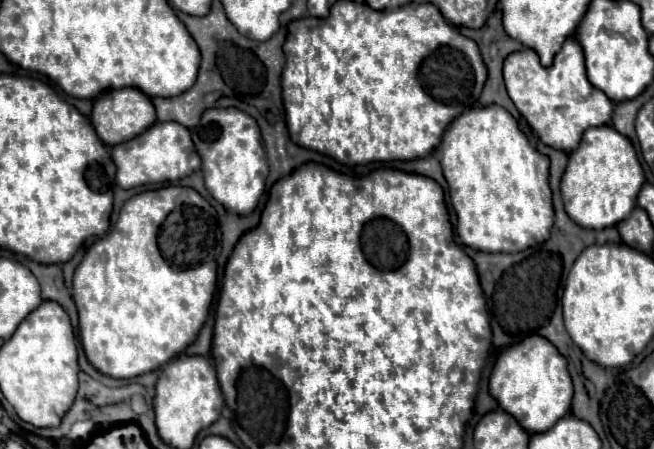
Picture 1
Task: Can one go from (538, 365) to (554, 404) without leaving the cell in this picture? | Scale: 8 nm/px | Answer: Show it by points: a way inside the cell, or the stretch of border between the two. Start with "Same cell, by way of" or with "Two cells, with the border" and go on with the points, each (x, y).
Same cell, by way of (546, 386)

